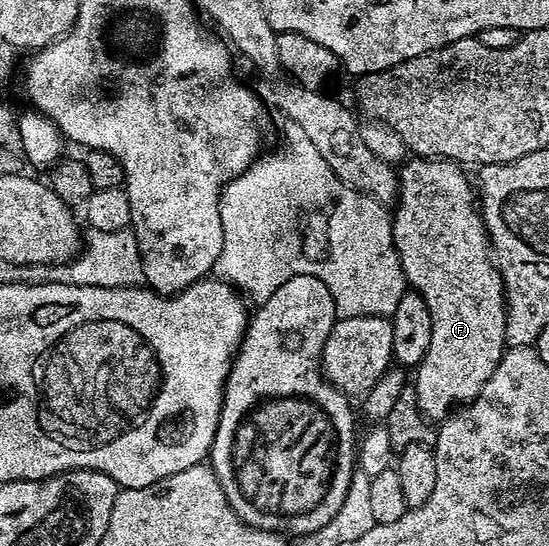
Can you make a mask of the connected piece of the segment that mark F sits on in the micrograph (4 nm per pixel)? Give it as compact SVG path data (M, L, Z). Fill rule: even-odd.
M424 157L406 158L399 171L399 194L395 200L397 212L392 212L393 243L397 246L397 256L405 274L406 284L412 290L418 291L427 301L427 309L431 309L431 349L427 349L427 357L423 357L421 364L415 368L415 386L417 388L417 404L430 421L441 421L447 413L452 412L458 405L468 405L479 397L483 385L495 373L499 361L505 355L507 344L505 341L505 283L501 279L501 268L495 262L493 249L489 241L489 234L485 228L485 219L481 216L479 195L475 190L475 183L465 176L466 168L460 163L453 163L450 159L426 159Z

